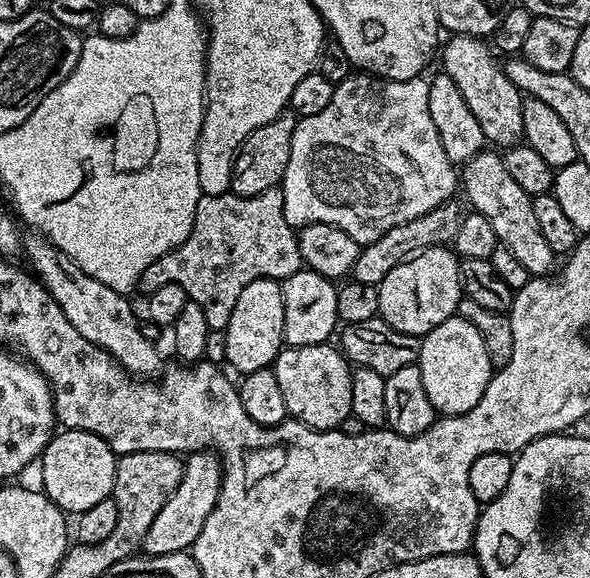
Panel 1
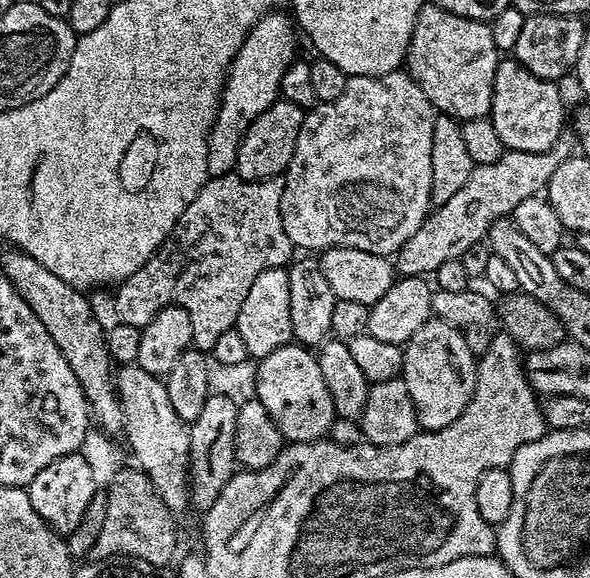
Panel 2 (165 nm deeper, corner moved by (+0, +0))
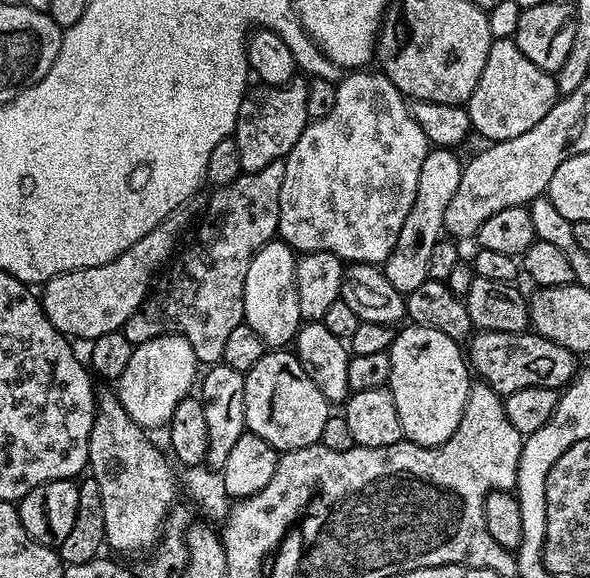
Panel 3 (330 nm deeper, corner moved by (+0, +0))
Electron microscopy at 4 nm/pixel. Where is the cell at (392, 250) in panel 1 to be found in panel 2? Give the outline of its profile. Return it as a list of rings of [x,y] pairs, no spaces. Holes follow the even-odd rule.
[[[565,130],[560,140],[545,152],[505,151],[500,160],[490,165],[475,165],[466,178],[466,186],[450,202],[433,207],[418,230],[394,254],[394,268],[400,276],[434,274],[442,262],[458,260],[470,246],[487,237],[495,220],[505,219],[525,198],[539,196],[547,189],[554,170],[566,157],[573,155],[574,136]]]

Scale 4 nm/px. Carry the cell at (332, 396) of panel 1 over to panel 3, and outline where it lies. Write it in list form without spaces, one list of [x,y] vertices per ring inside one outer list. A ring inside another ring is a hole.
[[[268,350],[249,372],[244,373],[246,394],[245,429],[258,438],[266,438],[270,446],[283,454],[319,444],[322,429],[330,415],[330,405],[322,390],[310,382],[310,374],[302,370],[298,358],[288,350]]]

